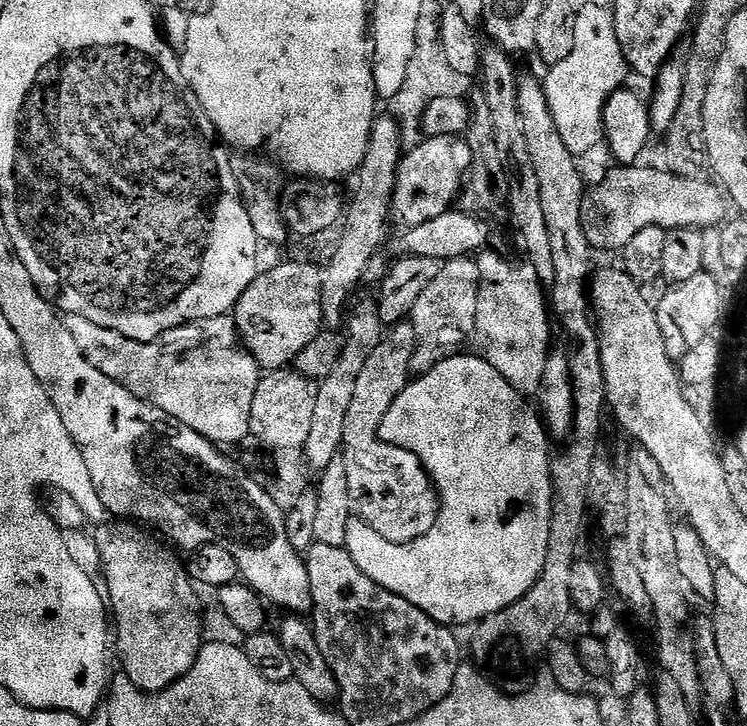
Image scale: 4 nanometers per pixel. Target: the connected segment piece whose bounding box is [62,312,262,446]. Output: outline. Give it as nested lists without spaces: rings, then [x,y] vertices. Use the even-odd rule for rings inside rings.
[[[64,312],[62,319],[74,342],[78,342],[78,350],[95,368],[128,388],[130,394],[166,410],[211,444],[225,446],[249,439],[250,406],[254,406],[262,369],[244,347],[231,315],[191,320],[152,340],[126,338],[90,322],[90,318],[82,318],[82,314]]]

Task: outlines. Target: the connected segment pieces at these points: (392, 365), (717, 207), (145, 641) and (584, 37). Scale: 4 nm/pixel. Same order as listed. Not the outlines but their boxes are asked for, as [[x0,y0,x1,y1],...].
[[342,322,440,544],[582,166,730,250],[94,518,202,693],[543,2,630,154]]

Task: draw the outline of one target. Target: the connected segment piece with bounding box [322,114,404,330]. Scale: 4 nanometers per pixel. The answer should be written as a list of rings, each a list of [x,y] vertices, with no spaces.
[[[391,114],[377,115],[375,123],[372,124],[366,158],[357,169],[356,188],[352,200],[350,196],[347,203],[340,226],[342,236],[338,240],[338,248],[333,252],[330,264],[324,268],[322,312],[325,325],[329,329],[336,330],[343,325],[348,302],[364,279],[367,263],[385,245],[389,235],[388,220],[391,221],[393,217],[393,192],[403,152],[401,128],[396,117]]]

